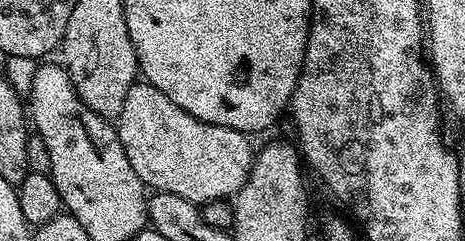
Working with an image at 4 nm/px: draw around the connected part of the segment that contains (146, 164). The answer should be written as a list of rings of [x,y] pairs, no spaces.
[[[137,82],[125,94],[117,131],[129,166],[133,166],[139,181],[155,192],[177,194],[177,198],[202,206],[234,197],[249,178],[253,147],[247,141],[248,133],[193,118],[152,84]]]

